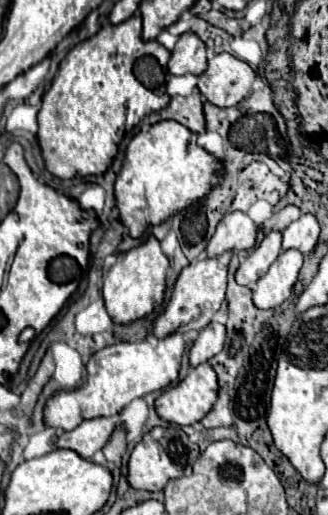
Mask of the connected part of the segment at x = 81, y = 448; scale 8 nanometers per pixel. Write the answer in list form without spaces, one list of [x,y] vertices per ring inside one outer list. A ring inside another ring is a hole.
[[[119,416],[83,420],[75,430],[63,432],[57,438],[55,446],[57,448],[73,450],[79,456],[83,456],[85,460],[89,460],[97,450],[101,450],[107,444],[107,440],[109,440],[109,436],[111,436],[117,420],[119,420]]]

